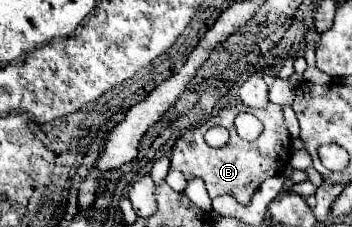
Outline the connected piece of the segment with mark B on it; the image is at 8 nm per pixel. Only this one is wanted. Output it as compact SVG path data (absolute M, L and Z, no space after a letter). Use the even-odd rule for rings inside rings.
M269 103L267 109L251 109L247 105L233 105L229 109L223 109L219 111L217 115L209 117L205 123L201 123L199 127L193 127L189 131L185 131L177 143L173 145L173 155L171 155L171 169L177 169L185 175L185 179L193 179L193 177L199 177L205 181L205 189L209 193L211 199L219 197L219 195L231 195L235 197L241 205L249 205L253 193L259 189L259 185L267 179L267 169L275 169L275 161L281 163L281 157L287 157L289 161L289 153L291 151L291 137L287 133L287 127L285 127L285 121L283 121L283 109ZM239 111L249 111L253 113L265 127L265 131L255 139L255 141L243 141L237 131L235 131L235 125L233 125L233 119ZM215 125L223 125L229 129L231 133L231 139L225 147L221 149L211 149L203 135L207 129L215 127ZM275 153L279 159L275 159Z

